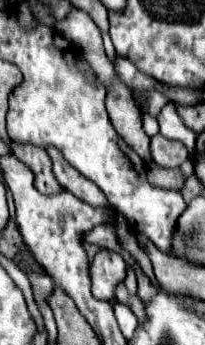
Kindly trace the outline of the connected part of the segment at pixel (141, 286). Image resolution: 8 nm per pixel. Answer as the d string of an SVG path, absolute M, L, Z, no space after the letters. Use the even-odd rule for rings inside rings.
M134 262L134 270L136 270L136 276L138 276L138 296L142 302L148 300L148 296L154 296L154 292L158 292L158 288L154 288L148 280L148 276L140 270L140 266Z

